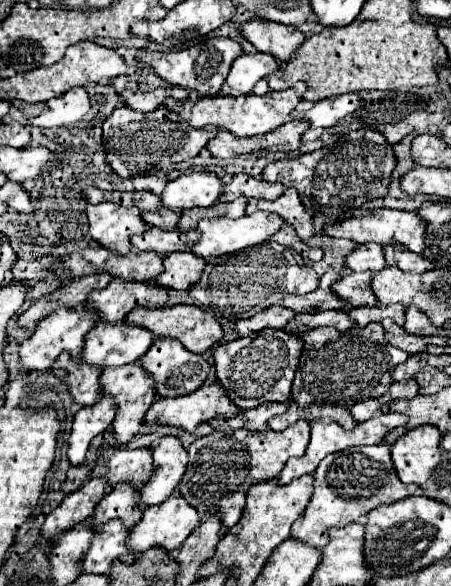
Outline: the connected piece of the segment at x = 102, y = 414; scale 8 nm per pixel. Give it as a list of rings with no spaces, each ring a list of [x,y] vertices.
[[[103,397],[95,405],[83,407],[75,413],[67,449],[67,457],[73,467],[85,461],[85,453],[91,439],[99,433],[105,433],[111,427],[113,417],[115,417],[115,401],[111,401],[111,397]]]

